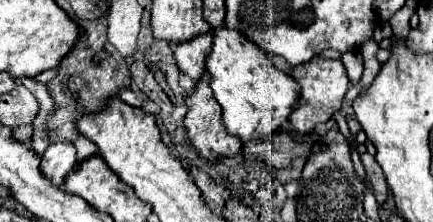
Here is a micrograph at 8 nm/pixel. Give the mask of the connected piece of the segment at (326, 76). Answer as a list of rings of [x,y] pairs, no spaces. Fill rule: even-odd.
[[[273,56],[271,58],[273,64],[281,70],[285,70],[287,74],[291,74],[299,86],[301,86],[301,96],[299,96],[299,102],[297,102],[297,108],[291,112],[289,116],[289,124],[291,128],[299,134],[299,136],[307,136],[311,134],[317,124],[323,124],[327,122],[339,108],[341,108],[341,102],[343,102],[343,96],[347,94],[349,90],[349,78],[345,74],[345,68],[341,64],[341,60],[325,60],[325,58],[313,58],[305,64],[299,64],[299,66],[289,66],[287,60],[279,58],[279,56]]]

